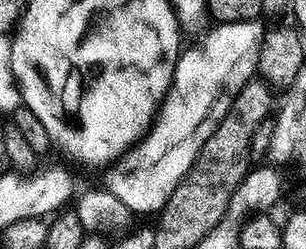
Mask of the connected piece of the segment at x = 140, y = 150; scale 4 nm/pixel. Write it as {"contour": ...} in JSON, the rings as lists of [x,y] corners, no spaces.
{"contour":[[[263,21],[221,22],[199,39],[200,46],[183,51],[168,95],[156,112],[147,134],[103,171],[106,189],[126,204],[133,215],[155,215],[170,200],[174,188],[188,175],[202,144],[226,116],[230,104],[247,82],[257,77],[260,45],[266,33]]]}

